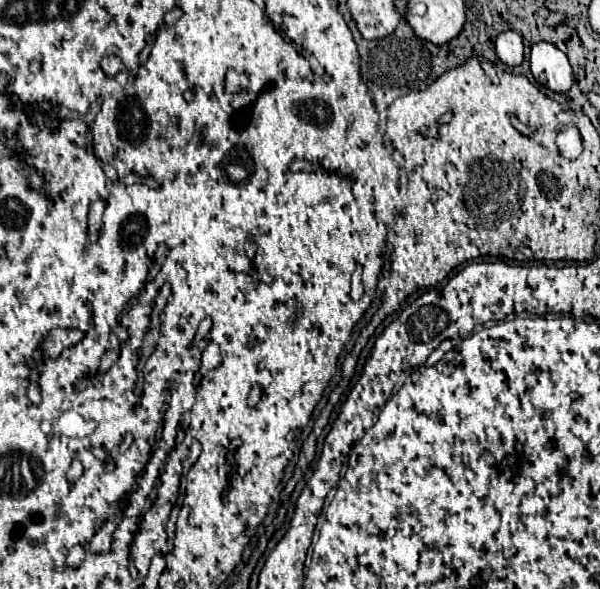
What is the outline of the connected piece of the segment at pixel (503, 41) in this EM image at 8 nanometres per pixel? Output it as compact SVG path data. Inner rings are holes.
M507 30L495 40L497 56L505 66L519 66L523 62L523 40L517 32Z

